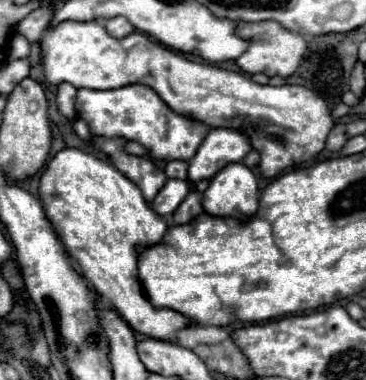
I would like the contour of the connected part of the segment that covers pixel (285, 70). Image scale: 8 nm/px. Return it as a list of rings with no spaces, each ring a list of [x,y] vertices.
[[[265,20],[265,22],[253,22],[253,24],[243,24],[237,26],[235,34],[243,40],[249,40],[249,48],[235,60],[237,66],[247,72],[247,74],[257,74],[263,72],[267,76],[283,76],[289,78],[297,72],[299,64],[305,58],[307,52],[307,40],[301,34],[295,34],[291,30],[285,30],[279,26],[275,20]]]

